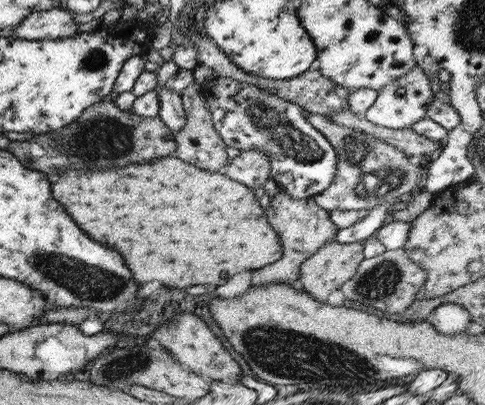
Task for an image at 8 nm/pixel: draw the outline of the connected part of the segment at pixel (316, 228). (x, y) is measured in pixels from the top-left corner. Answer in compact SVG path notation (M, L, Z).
M280 190L270 198L268 208L263 210L266 222L275 230L280 238L282 246L282 256L278 262L264 266L262 270L252 270L250 284L260 286L260 284L282 283L292 284L294 280L299 280L299 266L311 254L314 254L323 244L335 240L337 228L330 222L327 211L320 208L311 198L290 198L285 192Z

